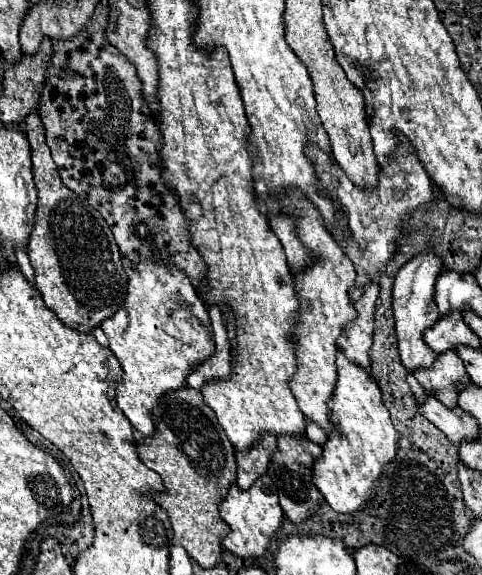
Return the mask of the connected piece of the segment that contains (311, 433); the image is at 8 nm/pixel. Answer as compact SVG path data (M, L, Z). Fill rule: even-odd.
M307 419L307 437L309 437L313 443L321 445L321 447L323 447L323 443L327 441L325 431L323 431L317 423L313 423L313 421L309 421L309 419Z

